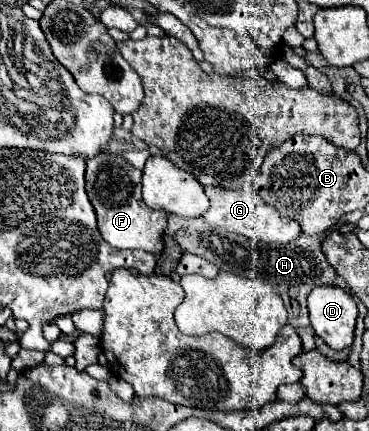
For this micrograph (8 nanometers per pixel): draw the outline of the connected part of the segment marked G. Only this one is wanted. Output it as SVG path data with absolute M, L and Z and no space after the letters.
M204 187L204 191L210 199L210 209L204 213L204 219L208 219L208 223L216 227L224 227L232 233L240 233L254 241L266 241L266 243L288 243L302 233L302 227L296 221L282 217L272 205L264 203L252 189Z

